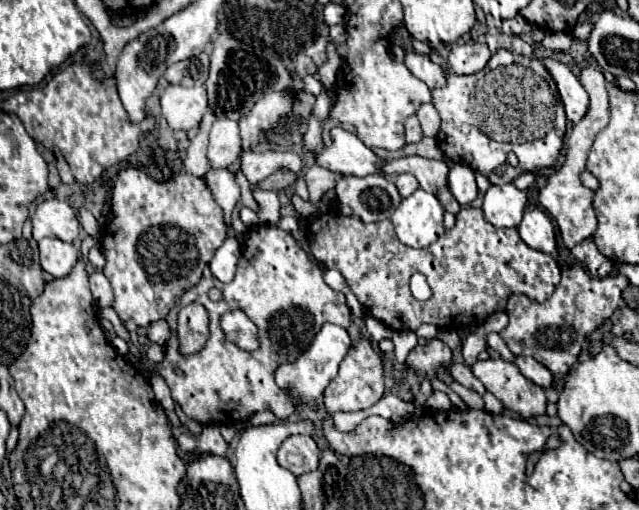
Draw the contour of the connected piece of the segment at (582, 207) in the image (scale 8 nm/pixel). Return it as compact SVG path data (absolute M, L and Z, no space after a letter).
M587 64L585 68L581 68L579 80L581 80L581 84L587 90L589 100L591 100L589 112L587 112L587 116L581 122L573 124L571 134L567 134L567 156L565 156L565 162L553 176L549 176L547 186L539 192L539 202L557 220L557 226L561 230L561 236L563 236L563 242L565 242L567 248L573 248L575 244L591 238L593 232L597 230L597 214L595 214L595 208L593 208L595 192L589 190L587 186L583 186L581 174L585 172L585 162L587 162L587 154L591 150L593 138L609 122L609 96L607 96L603 72L599 68Z

